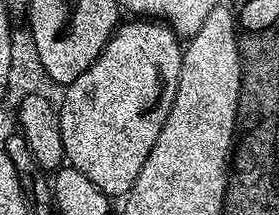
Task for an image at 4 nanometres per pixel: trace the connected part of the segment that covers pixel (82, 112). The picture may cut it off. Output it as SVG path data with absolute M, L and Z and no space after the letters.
M158 19L127 20L124 20L119 28L116 29L107 46L103 48L103 54L85 72L77 75L77 79L73 79L71 85L62 90L63 106L60 104L57 109L66 164L70 168L81 171L81 175L85 175L85 179L89 179L89 183L96 185L105 196L112 199L126 198L127 193L133 187L133 183L137 183L137 175L141 175L141 167L145 167L145 159L149 159L149 151L153 151L153 143L157 143L157 135L161 135L161 127L165 127L165 119L169 115L169 111L173 107L173 99L177 95L177 83L181 75L181 59L184 51L180 38L172 31L170 25Z

